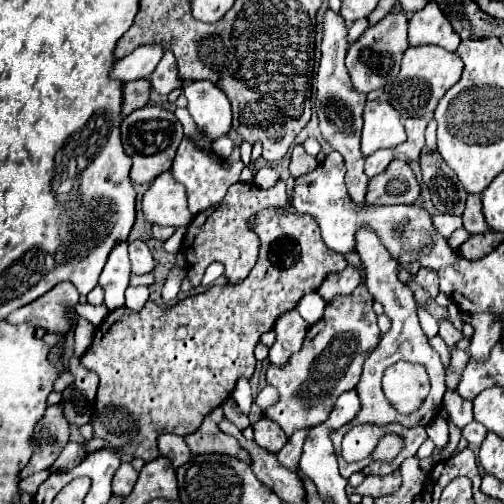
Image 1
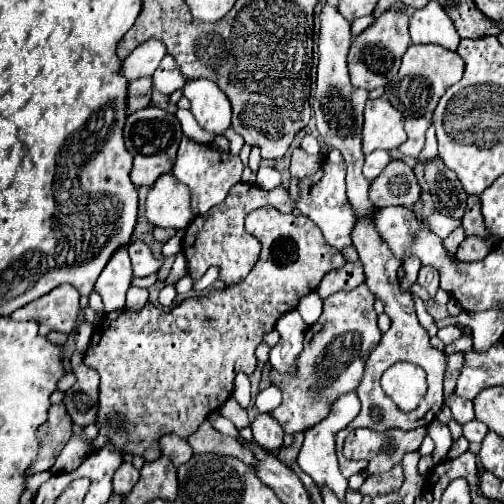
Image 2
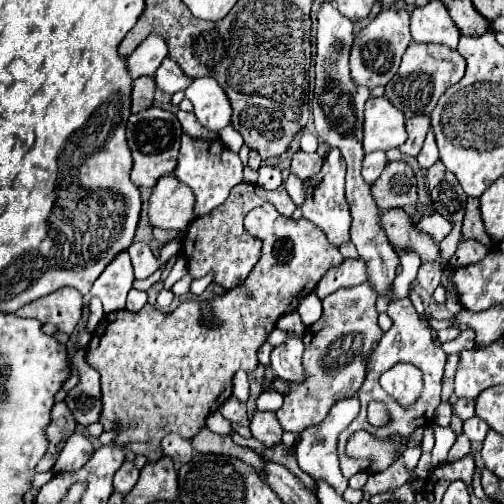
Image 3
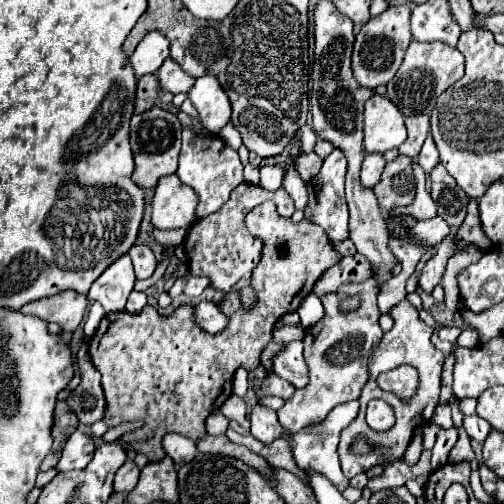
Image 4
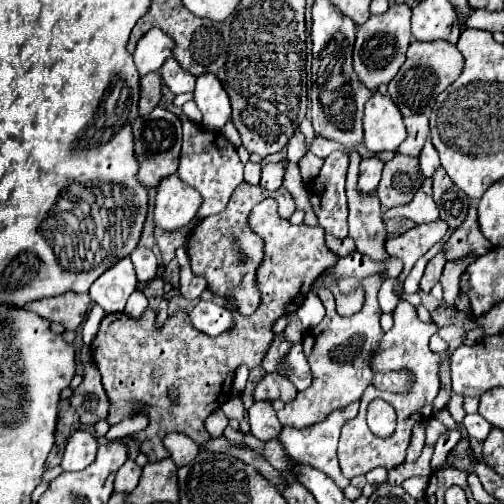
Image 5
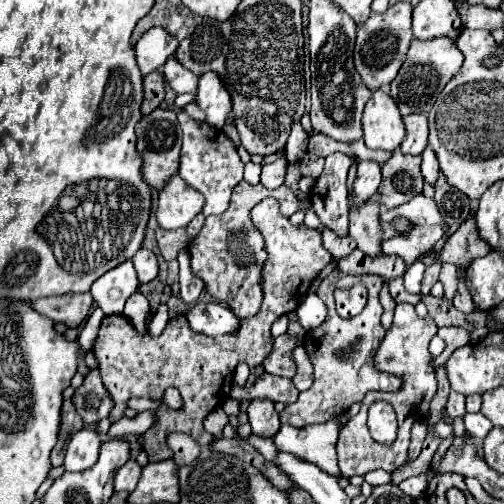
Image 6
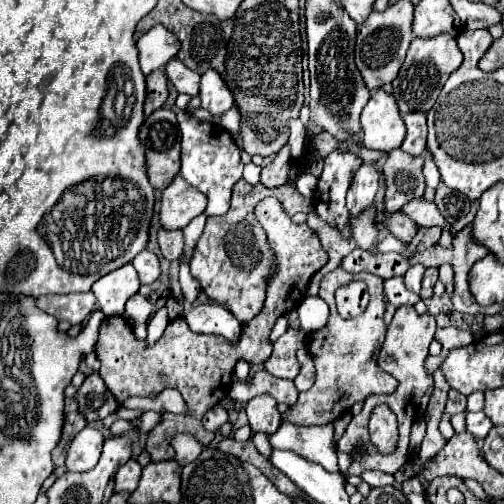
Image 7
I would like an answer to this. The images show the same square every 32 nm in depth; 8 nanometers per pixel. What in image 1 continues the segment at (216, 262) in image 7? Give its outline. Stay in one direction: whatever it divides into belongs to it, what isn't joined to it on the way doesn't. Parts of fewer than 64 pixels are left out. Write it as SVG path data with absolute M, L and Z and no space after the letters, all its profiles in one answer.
M282 180L280 184L276 184L276 188L270 188L270 190L258 188L256 184L238 182L228 190L226 198L218 206L212 206L208 212L200 212L198 216L194 216L184 238L184 256L188 262L188 278L192 286L200 284L206 268L212 262L224 264L224 276L230 284L242 282L250 274L252 266L258 260L260 244L258 244L258 236L252 230L248 230L246 220L248 216L252 216L252 212L258 212L260 208L270 208L270 206L276 206L282 210L290 208L290 198L286 194L286 186Z

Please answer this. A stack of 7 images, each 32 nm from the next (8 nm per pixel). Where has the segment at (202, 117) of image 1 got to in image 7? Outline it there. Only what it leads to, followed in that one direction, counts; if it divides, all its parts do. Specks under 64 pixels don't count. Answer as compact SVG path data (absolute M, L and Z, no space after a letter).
M208 70L202 74L202 84L200 84L200 100L202 108L210 110L214 118L220 118L228 108L234 106L234 96L214 70Z

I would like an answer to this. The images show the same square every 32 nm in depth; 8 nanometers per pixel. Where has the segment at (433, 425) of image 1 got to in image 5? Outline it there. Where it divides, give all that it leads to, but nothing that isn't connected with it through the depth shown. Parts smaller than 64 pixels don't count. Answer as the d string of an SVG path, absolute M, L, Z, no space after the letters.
M454 428L454 430L450 430L448 433L438 439L435 444L434 453L431 459L432 470L440 470L440 464L444 464L444 460L446 460L446 454L451 452L460 438L461 432Z

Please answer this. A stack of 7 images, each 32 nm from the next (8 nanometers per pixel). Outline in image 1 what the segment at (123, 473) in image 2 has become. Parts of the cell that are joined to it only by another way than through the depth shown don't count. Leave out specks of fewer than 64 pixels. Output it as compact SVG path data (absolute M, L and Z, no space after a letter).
M124 462L124 464L120 464L120 468L114 474L112 492L116 496L128 496L132 492L132 488L134 488L136 480L138 480L138 472L132 468L132 464Z

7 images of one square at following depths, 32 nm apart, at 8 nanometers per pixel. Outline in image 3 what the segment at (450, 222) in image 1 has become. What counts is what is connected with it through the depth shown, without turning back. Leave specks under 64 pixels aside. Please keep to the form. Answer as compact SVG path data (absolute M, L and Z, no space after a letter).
M438 212L432 214L432 216L426 216L422 218L418 224L416 224L418 232L422 234L428 234L432 240L440 242L444 236L448 236L448 232L452 230L452 224L448 224L448 220L444 220L444 216L440 216Z

